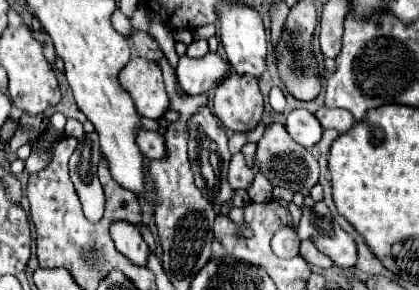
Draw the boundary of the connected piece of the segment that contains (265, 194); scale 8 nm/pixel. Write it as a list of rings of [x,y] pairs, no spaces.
[[[262,172],[256,174],[254,186],[248,190],[248,196],[252,202],[270,202],[272,200],[272,184],[264,178]]]

